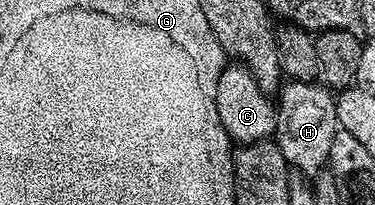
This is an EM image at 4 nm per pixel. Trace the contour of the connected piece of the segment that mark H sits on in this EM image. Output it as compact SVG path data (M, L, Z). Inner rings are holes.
M288 81L278 91L273 141L292 171L314 176L328 165L329 148L333 148L333 136L339 131L335 99L336 95L318 81Z

